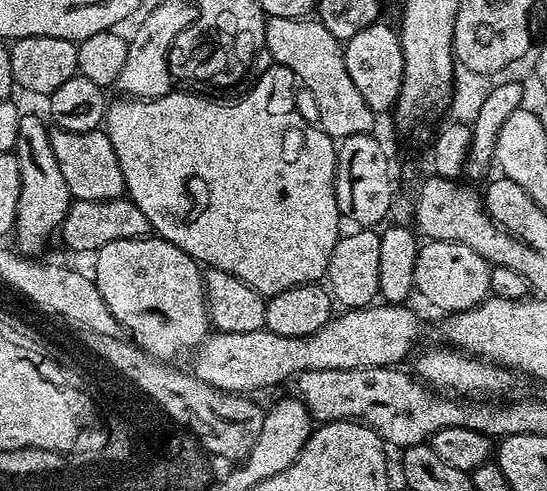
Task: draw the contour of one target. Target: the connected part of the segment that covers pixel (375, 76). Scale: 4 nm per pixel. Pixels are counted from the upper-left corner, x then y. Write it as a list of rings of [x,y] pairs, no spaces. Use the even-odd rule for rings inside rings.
[[[377,22],[366,26],[366,30],[358,30],[354,38],[350,38],[344,44],[344,61],[346,70],[350,73],[350,78],[354,81],[354,86],[358,86],[358,94],[366,98],[366,106],[370,106],[372,111],[383,114],[384,111],[395,109],[396,100],[400,97],[402,82],[404,81],[404,55],[400,45],[400,34],[395,27],[392,28],[385,22]]]

